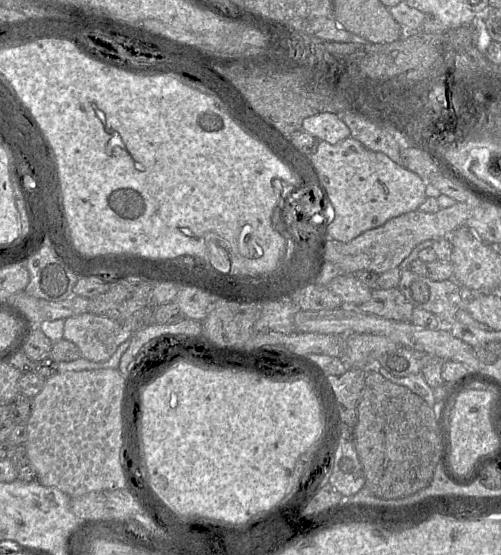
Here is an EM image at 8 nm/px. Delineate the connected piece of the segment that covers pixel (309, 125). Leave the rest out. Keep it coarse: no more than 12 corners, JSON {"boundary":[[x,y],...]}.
{"boundary":[[333,113],[303,120],[301,129],[330,144],[350,137]]}

